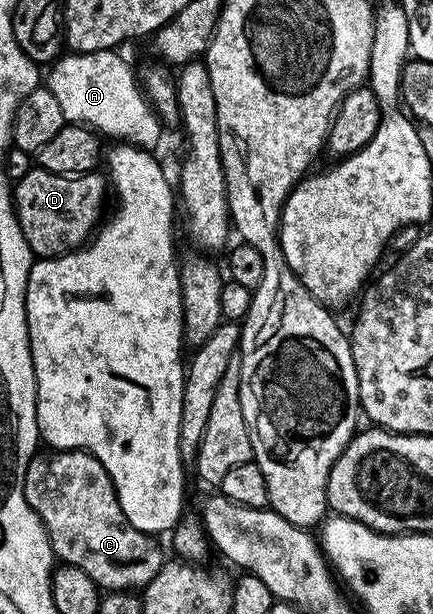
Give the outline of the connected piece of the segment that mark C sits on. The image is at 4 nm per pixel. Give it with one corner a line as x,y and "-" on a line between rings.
58,450
56,452
49,452
46,458
41,457
42,456
35,456
29,462
29,467
25,473
25,495
27,496
27,504
31,504
31,508
37,513
39,520
45,526
45,531
49,534
49,542
53,545
54,555
56,555
62,563
74,566
75,568
83,568
83,572
87,572
87,576
91,576
91,580
96,582
102,591
129,592
134,588
144,588
144,586
156,576
161,567
163,555
161,555
161,546
157,543
160,541
158,541
154,535
145,534
129,523
125,515
122,499
118,498
115,488
113,487
113,481
109,479
109,473
103,468
101,461
85,450

